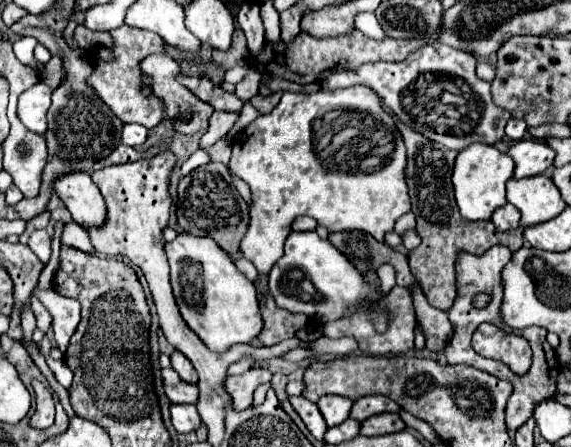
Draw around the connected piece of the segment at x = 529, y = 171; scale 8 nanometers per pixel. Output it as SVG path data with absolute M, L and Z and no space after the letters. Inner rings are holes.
M523 139L509 147L509 155L515 161L515 177L535 177L541 175L555 161L555 151L545 141Z

